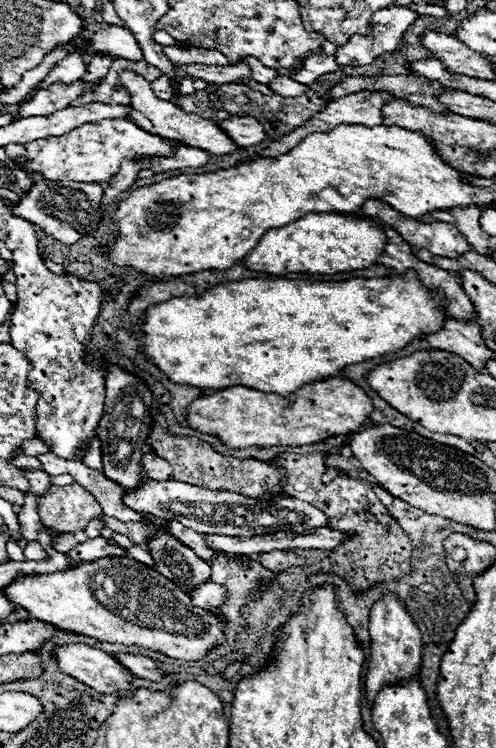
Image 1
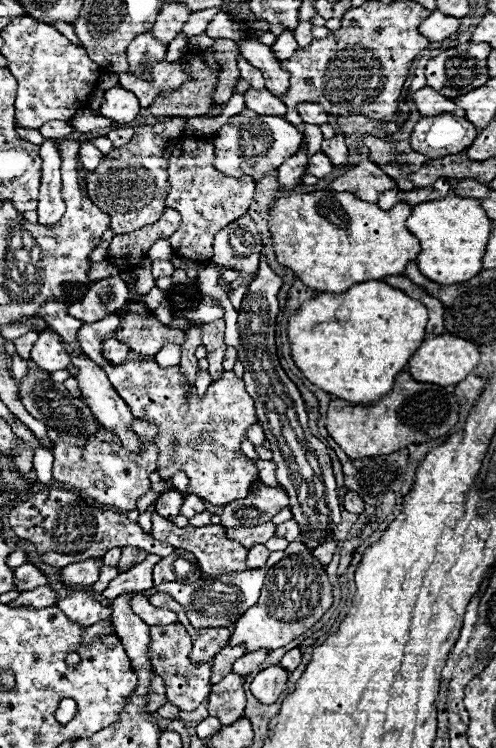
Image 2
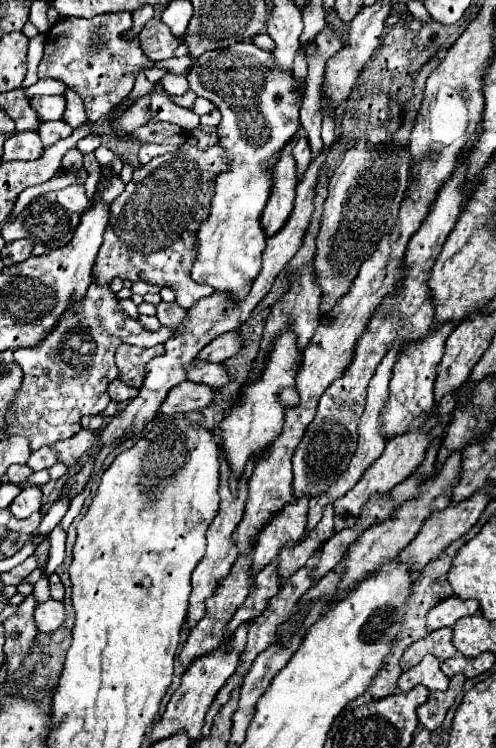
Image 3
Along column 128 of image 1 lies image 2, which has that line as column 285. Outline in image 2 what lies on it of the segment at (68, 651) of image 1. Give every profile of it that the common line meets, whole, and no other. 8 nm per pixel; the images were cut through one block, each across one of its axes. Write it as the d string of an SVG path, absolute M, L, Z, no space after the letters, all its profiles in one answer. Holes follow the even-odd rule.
M270 666L256 674L256 678L250 684L250 692L256 700L262 704L274 704L280 694L288 688L288 672L280 666Z

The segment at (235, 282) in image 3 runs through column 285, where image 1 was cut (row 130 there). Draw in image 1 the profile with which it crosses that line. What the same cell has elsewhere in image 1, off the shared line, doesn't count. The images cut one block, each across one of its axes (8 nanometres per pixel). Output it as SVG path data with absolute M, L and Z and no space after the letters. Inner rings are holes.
M112 118L102 122L88 122L64 136L52 136L26 144L28 164L26 172L40 172L46 180L72 182L108 182L120 168L122 160L144 160L152 156L172 156L180 144L164 140L136 126L128 118Z

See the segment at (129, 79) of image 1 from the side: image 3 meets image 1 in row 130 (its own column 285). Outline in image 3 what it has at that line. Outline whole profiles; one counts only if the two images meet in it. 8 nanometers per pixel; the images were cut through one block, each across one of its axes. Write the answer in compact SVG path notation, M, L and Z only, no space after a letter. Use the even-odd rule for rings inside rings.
M282 154L274 164L274 184L270 200L260 216L260 224L264 224L264 232L274 236L282 224L286 224L296 198L296 166L290 154Z

